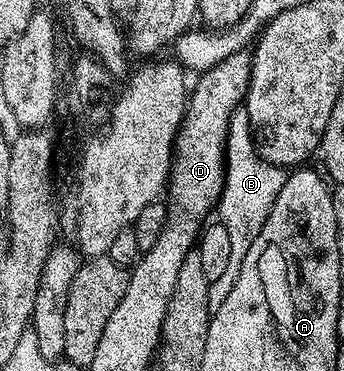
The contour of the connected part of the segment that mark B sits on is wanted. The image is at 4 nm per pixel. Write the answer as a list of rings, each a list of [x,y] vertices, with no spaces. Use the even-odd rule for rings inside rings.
[[[244,107],[236,108],[229,120],[229,137],[225,139],[225,189],[219,201],[219,223],[227,226],[227,235],[231,241],[231,258],[227,271],[220,278],[215,278],[209,285],[209,311],[217,312],[223,306],[227,294],[231,294],[231,286],[235,286],[235,278],[239,278],[239,270],[243,266],[243,258],[247,250],[251,250],[251,242],[263,230],[267,222],[267,214],[271,214],[271,206],[275,206],[275,198],[279,198],[279,190],[283,190],[286,169],[268,164],[257,153],[253,144],[253,132],[249,115]]]

